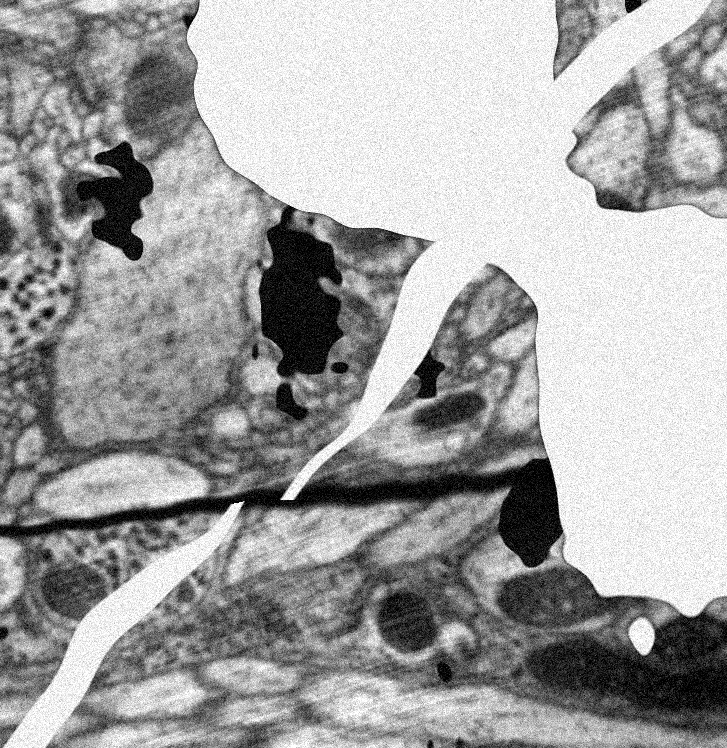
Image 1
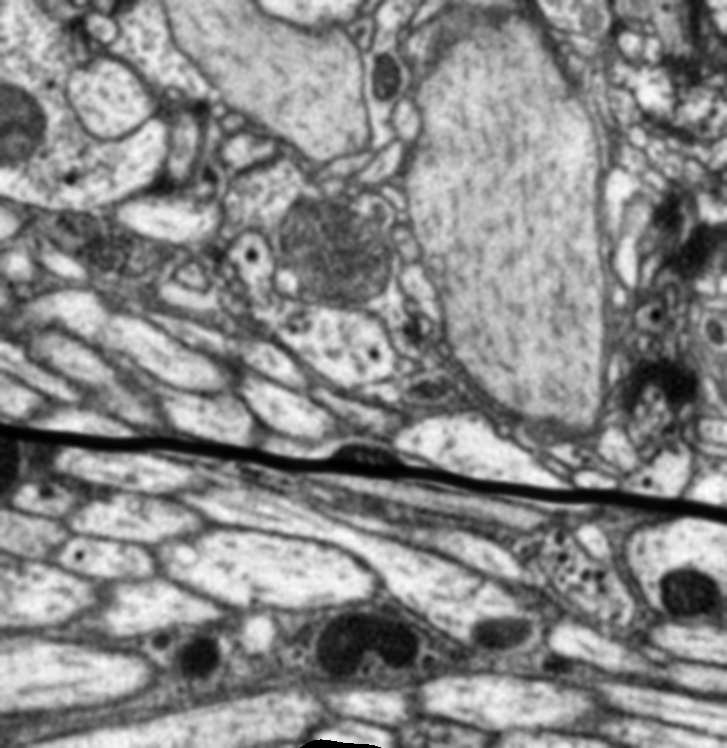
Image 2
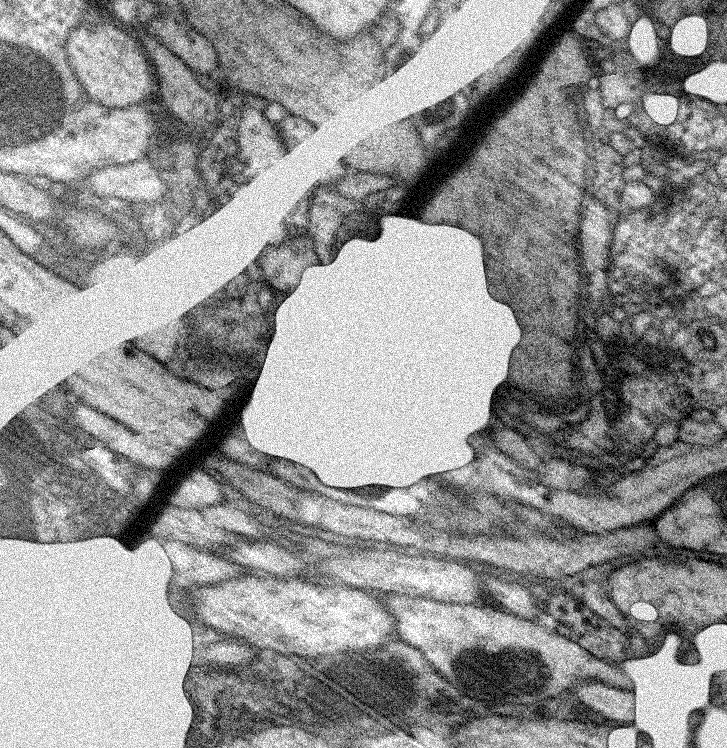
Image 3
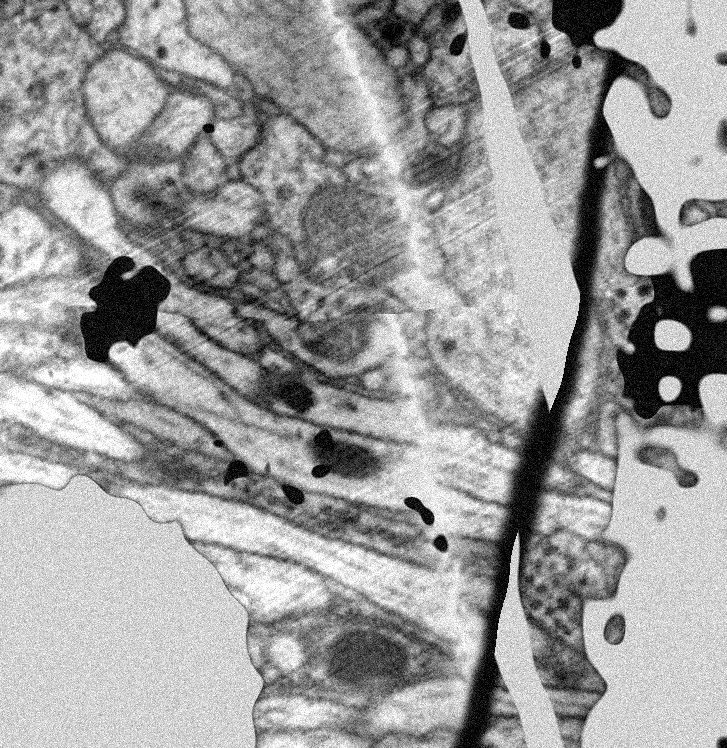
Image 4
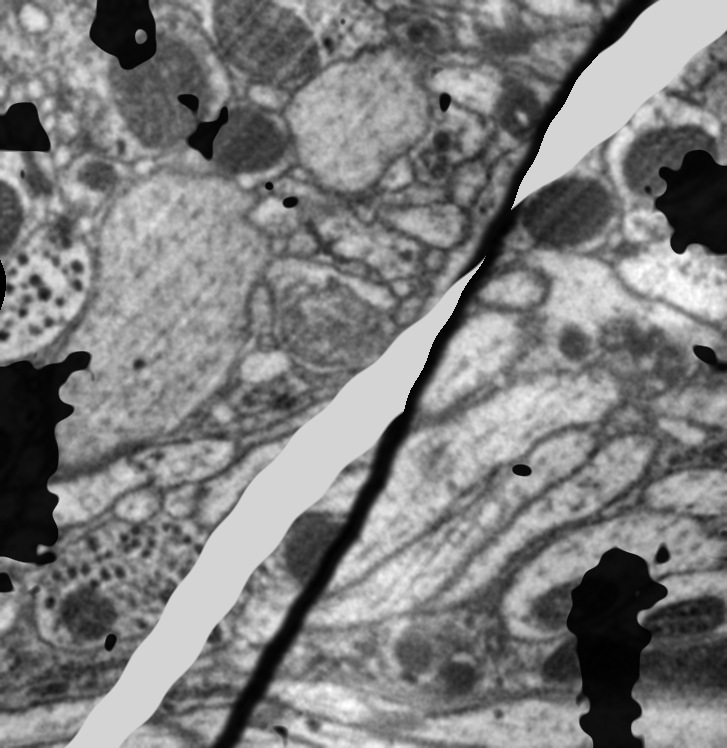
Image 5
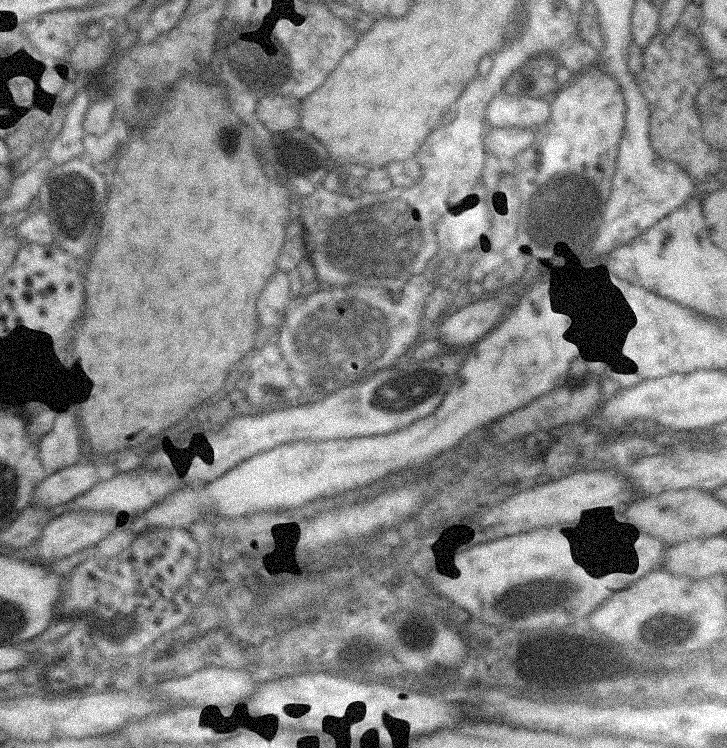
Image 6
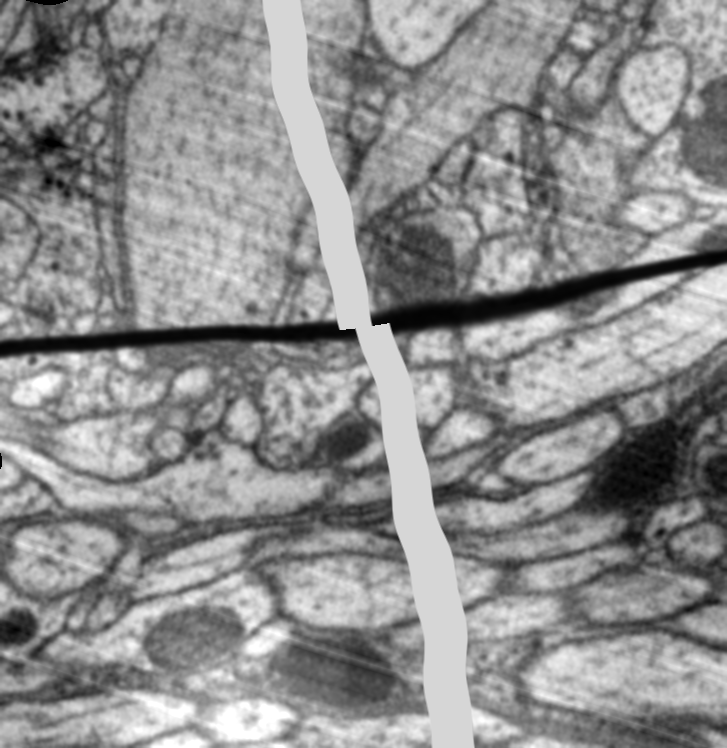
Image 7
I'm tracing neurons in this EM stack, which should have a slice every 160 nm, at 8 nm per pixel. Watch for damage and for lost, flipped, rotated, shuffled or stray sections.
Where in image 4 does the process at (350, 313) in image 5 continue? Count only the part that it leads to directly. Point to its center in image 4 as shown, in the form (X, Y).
(328, 329)

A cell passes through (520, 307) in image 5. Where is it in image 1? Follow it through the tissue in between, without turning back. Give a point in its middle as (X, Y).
(511, 346)

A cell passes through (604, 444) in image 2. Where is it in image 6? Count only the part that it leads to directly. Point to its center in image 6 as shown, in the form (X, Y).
(60, 450)

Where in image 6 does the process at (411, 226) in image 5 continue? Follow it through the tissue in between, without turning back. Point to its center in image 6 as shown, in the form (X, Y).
(463, 227)

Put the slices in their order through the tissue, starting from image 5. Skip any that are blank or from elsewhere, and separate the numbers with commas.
5, 1, 6, 4, 2, 3, 7

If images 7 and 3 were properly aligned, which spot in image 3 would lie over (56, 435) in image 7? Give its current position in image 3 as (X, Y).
(654, 473)

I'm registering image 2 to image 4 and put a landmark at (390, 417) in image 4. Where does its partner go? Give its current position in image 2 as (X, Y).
(412, 433)

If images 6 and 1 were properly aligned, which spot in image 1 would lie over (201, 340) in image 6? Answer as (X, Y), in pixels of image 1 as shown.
(198, 335)

